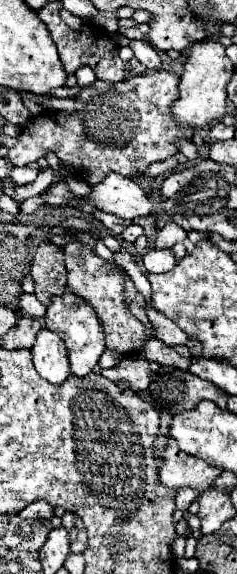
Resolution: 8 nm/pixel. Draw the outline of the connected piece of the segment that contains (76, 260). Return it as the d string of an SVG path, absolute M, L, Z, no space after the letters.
M70 242L64 246L64 262L66 262L66 270L68 270L68 288L74 294L82 296L88 304L94 306L94 310L104 326L108 352L104 352L104 356L100 358L100 362L98 362L100 368L112 368L120 362L112 352L138 354L140 348L144 346L144 342L154 336L154 330L150 328L146 332L146 326L138 318L134 318L130 314L130 310L124 306L124 300L122 300L124 274L114 264L108 264L102 258L98 258L92 252L92 248L88 244L82 244L82 242Z

